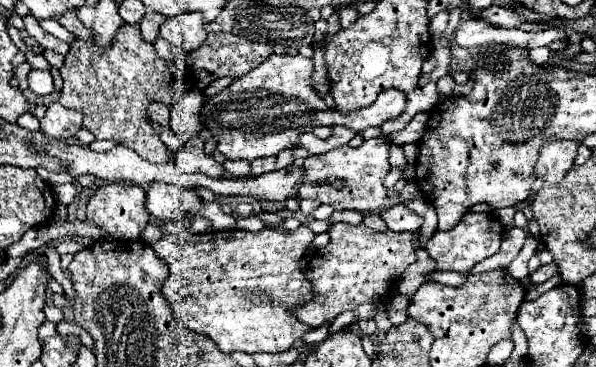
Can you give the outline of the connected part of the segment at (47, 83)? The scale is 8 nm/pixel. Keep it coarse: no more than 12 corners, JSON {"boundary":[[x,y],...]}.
{"boundary":[[33,69],[29,89],[35,95],[53,93],[51,73]]}

